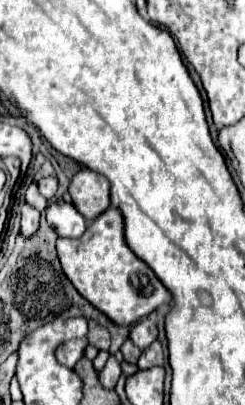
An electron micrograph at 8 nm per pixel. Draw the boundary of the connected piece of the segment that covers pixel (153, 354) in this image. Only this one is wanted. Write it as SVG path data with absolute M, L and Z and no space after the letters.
M154 342L150 348L146 348L138 360L140 370L148 370L152 366L162 366L164 364L164 348L160 342Z

